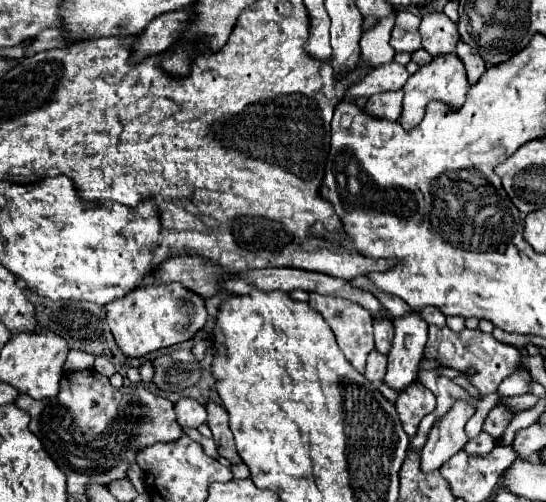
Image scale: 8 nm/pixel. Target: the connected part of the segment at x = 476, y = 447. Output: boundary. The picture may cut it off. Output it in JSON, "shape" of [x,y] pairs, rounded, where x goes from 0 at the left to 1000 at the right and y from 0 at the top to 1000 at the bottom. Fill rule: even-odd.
{"shape":[[[879,861],[875,873],[853,880],[850,900],[861,904],[861,908],[864,908],[864,904],[868,904],[868,908],[890,908],[890,904],[897,904],[901,892],[905,892],[905,873],[897,873],[897,865],[890,865],[890,861]]]}

